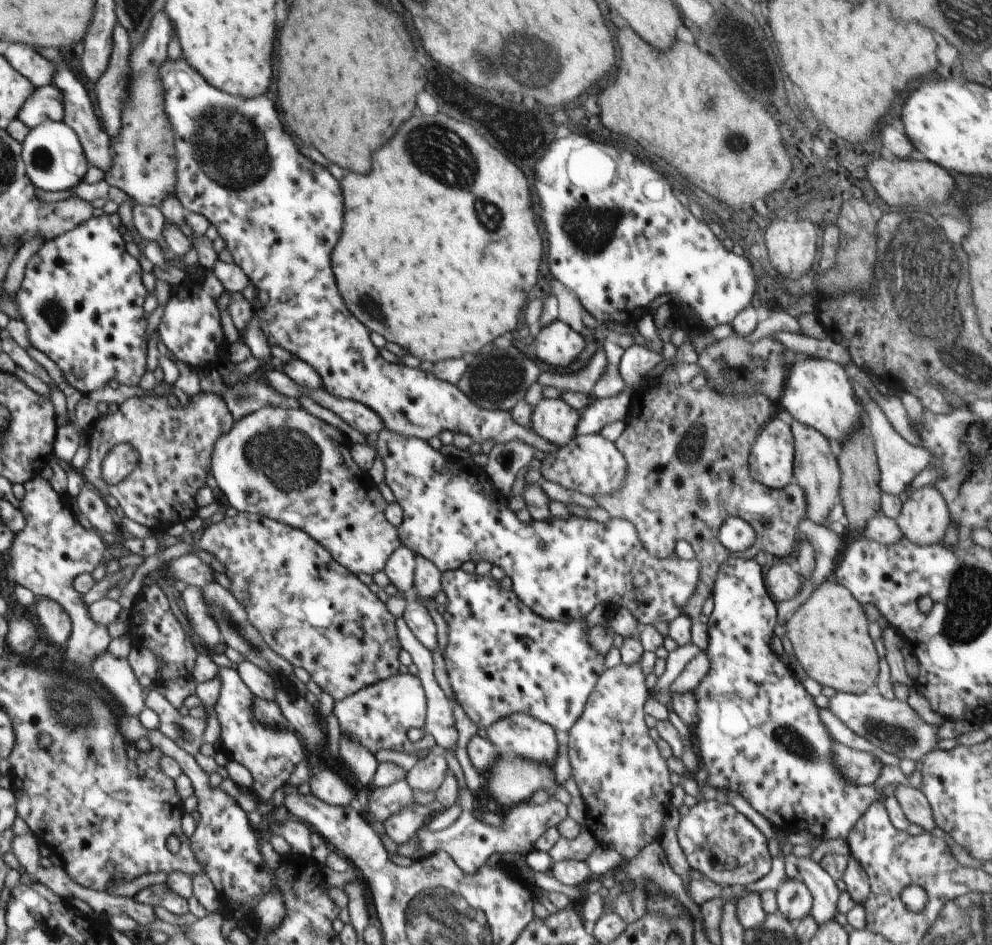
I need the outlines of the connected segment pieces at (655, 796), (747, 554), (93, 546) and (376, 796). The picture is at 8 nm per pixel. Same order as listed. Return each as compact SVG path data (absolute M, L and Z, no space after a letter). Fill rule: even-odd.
M640 664L619 665L604 670L598 677L593 693L586 701L585 709L574 726L564 735L569 746L571 774L585 801L590 818L602 824L602 837L595 839L606 847L614 849L627 862L632 860L642 848L654 842L661 834L664 816L670 812L670 771L666 759L660 755L656 742L648 735L649 728L644 721L644 703L651 698L646 687L645 675Z
M660 382L656 385L658 385L658 388L654 388L656 392L668 392L678 396L686 412L674 414L674 432L672 432L672 422L666 420L662 422L662 416L654 418L654 414L636 414L637 394L634 392L631 396L631 411L626 418L626 428L614 442L627 462L624 486L620 491L614 491L612 494L596 495L595 501L612 517L622 517L633 522L643 545L655 557L665 559L674 556L673 551L678 540L686 540L693 545L697 561L701 564L701 576L695 593L683 609L683 614L696 621L704 601L711 596L716 575L728 557L741 556L743 559L753 559L758 552L766 552L783 560L789 560L794 544L801 539L799 523L802 518L807 517L807 500L805 490L798 482L790 482L784 488L773 490L754 480L750 474L749 456L752 445L760 430L774 416L774 404L767 396L720 394L708 384L699 390L695 390L690 383L676 388L664 388ZM733 516L742 516L746 520L752 518L754 520L752 528L756 531L756 542L753 546L737 554L728 550L718 538L721 524L728 517Z
M40 475L31 478L22 484L25 488L24 498L21 500L20 510L23 512L26 520L24 530L18 531L18 538L15 538L14 546L9 551L12 557L12 566L4 564L6 578L15 584L20 584L29 588L36 596L44 596L59 602L66 612L70 615L72 621L71 637L67 640L64 648L62 662L64 669L74 669L78 671L78 664L84 664L89 667L91 662L107 650L110 641L108 627L95 623L90 616L89 606L82 599L83 594L74 589L74 578L84 574L92 573L102 562L109 562L113 557L108 551L108 545L102 538L102 534L96 529L88 526L81 518L77 518L69 505L69 500L65 496L56 493L49 483L49 480L42 478Z
M400 779L394 784L387 787L373 786L368 801L368 814L376 820L376 822L384 822L391 814L398 812L403 806L408 806L410 803L416 803L418 796L413 796L413 790L405 779Z

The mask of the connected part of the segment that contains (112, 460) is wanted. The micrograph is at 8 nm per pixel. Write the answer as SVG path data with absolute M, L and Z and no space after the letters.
M128 443L116 445L103 462L103 479L111 486L118 485L139 463L137 450Z

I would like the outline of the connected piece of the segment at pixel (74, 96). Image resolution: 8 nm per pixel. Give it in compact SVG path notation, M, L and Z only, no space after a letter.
M38 50L38 52L51 60L57 66L57 72L53 78L53 84L56 85L63 94L63 105L65 106L64 121L80 139L80 144L84 149L86 158L90 166L96 166L100 168L104 173L107 173L113 164L113 150L111 147L111 138L104 128L102 128L101 122L98 121L98 116L94 113L94 104L86 91L86 88L76 79L76 76L70 72L64 62L64 59L56 52L56 50Z

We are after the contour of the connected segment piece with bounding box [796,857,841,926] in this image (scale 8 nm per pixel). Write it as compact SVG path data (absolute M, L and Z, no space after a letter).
M811 857L796 858L800 871L799 878L812 895L811 915L818 926L835 921L840 890L836 881Z

